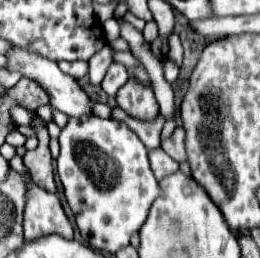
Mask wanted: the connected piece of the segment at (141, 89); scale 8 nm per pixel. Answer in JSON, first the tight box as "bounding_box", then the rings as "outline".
{"bounding_box":[115,78,159,120],"outline":[[[135,78],[127,80],[115,100],[119,108],[141,120],[153,120],[159,114],[159,104],[153,96],[153,90],[149,86],[139,86]]]}

